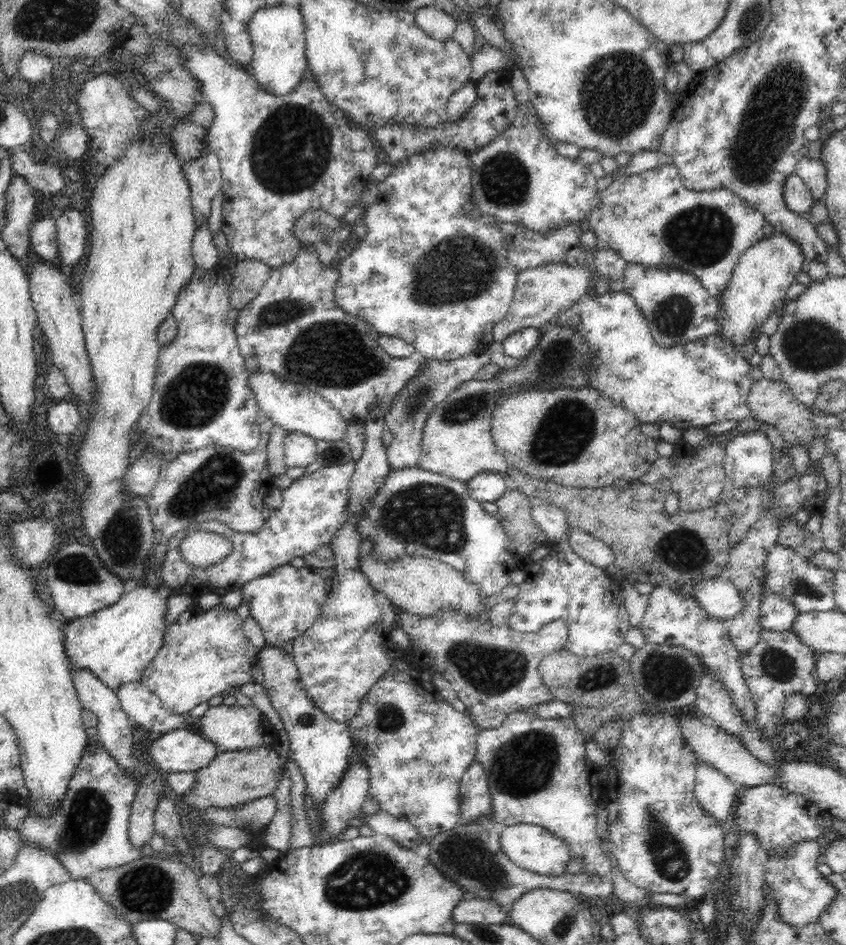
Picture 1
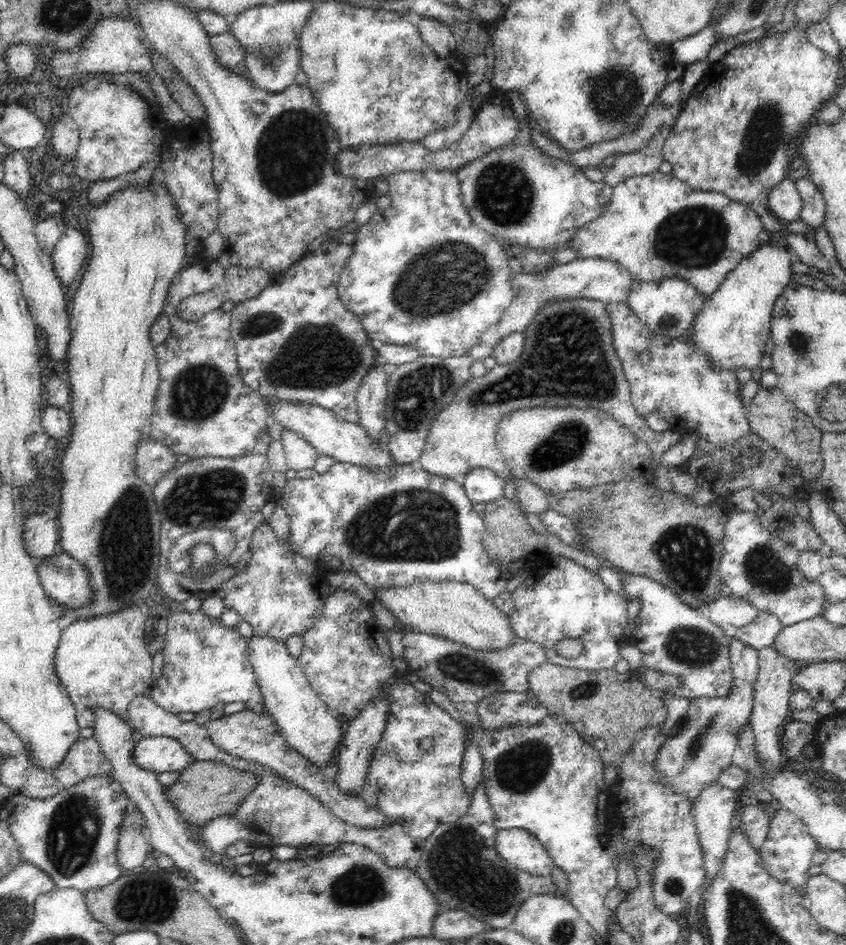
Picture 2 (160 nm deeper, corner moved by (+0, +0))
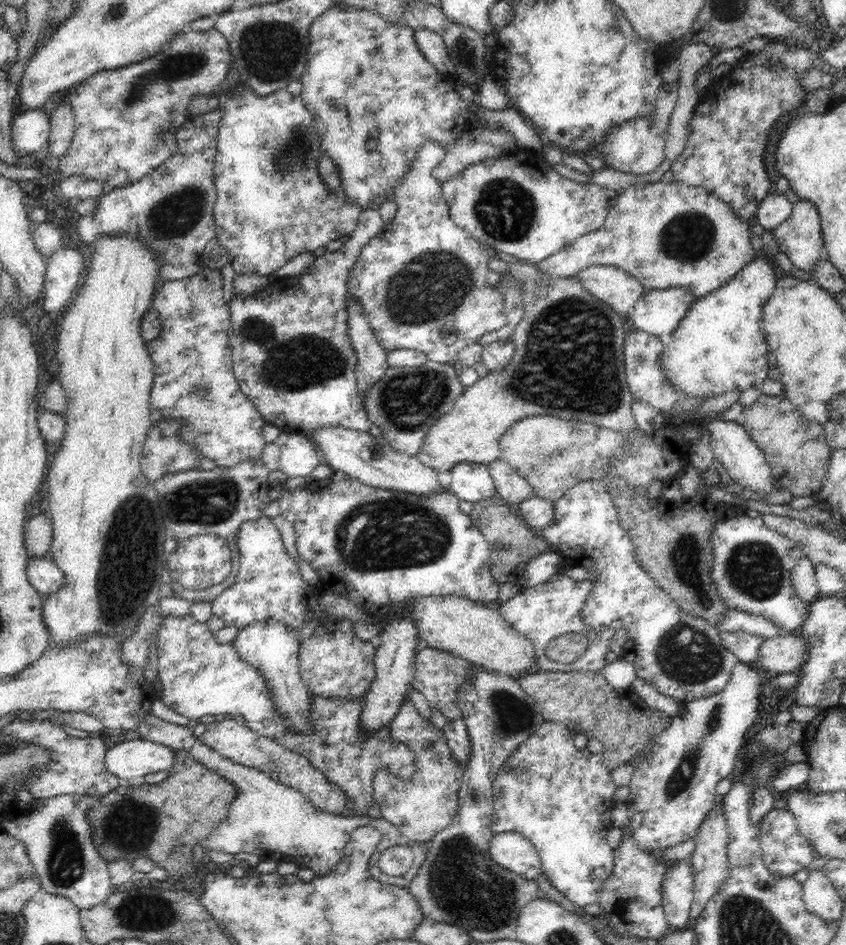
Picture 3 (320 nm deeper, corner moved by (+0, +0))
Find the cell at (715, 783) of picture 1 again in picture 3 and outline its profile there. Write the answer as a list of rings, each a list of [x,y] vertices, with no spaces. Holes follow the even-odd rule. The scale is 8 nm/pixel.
[[[720,800],[714,810],[704,818],[704,822],[698,828],[698,834],[694,836],[696,848],[694,848],[694,852],[690,856],[692,873],[694,873],[694,896],[691,904],[691,918],[700,916],[700,913],[702,913],[706,906],[706,902],[716,894],[716,890],[730,877],[730,868],[727,860],[729,832],[723,808],[724,804]]]

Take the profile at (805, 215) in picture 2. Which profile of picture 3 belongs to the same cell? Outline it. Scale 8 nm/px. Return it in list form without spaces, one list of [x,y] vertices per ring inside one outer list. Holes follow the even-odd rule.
[[[807,200],[793,203],[792,214],[774,229],[780,253],[786,254],[794,268],[813,275],[813,267],[824,260],[821,220],[815,204]]]

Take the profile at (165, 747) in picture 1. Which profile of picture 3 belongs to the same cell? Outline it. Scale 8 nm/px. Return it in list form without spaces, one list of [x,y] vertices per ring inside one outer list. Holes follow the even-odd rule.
[[[143,739],[126,740],[106,752],[106,771],[121,780],[141,781],[147,774],[168,772],[176,760],[174,750]]]

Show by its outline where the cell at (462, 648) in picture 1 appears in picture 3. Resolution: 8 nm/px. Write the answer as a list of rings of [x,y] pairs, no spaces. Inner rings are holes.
[[[422,644],[416,652],[416,670],[410,689],[416,689],[424,694],[432,709],[439,710],[448,719],[462,718],[458,708],[457,694],[462,683],[471,681],[472,669],[485,669],[483,666],[472,664],[462,657],[446,650],[438,650]]]

